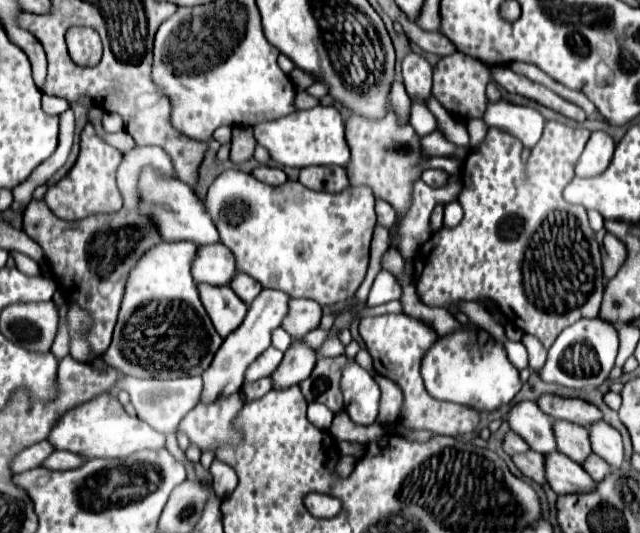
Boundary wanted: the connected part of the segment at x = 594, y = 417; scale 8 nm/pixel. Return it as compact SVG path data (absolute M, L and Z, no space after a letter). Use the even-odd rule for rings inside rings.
M546 394L538 400L538 406L542 408L542 412L552 416L554 420L566 420L586 428L602 420L602 412L594 404L588 404L576 398L560 398L560 396Z

